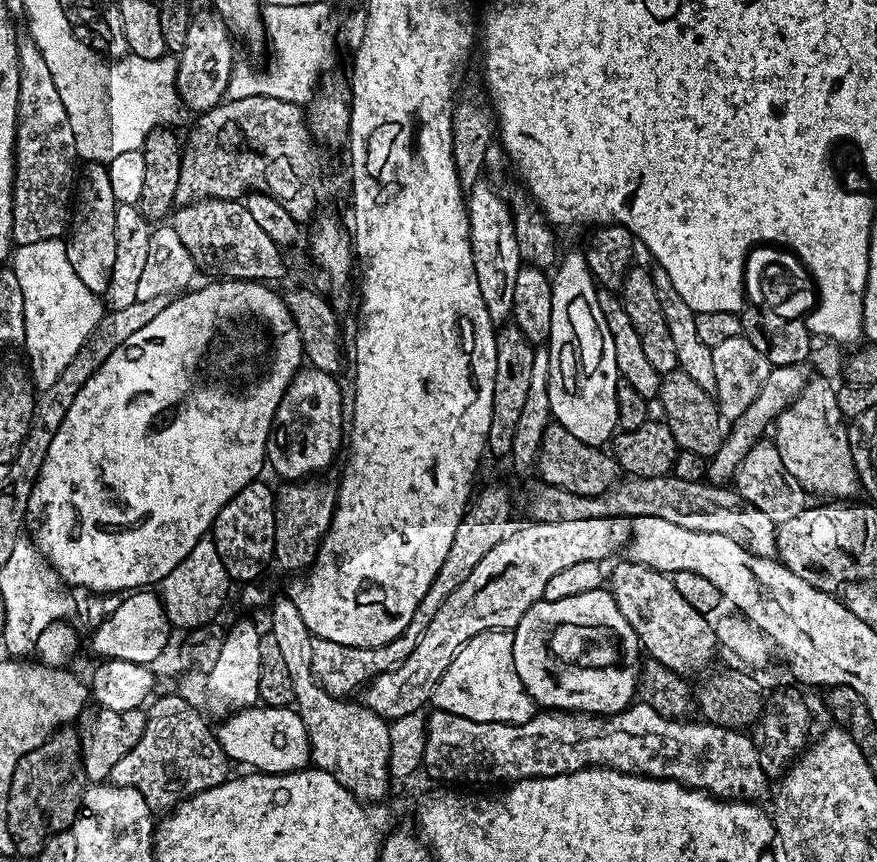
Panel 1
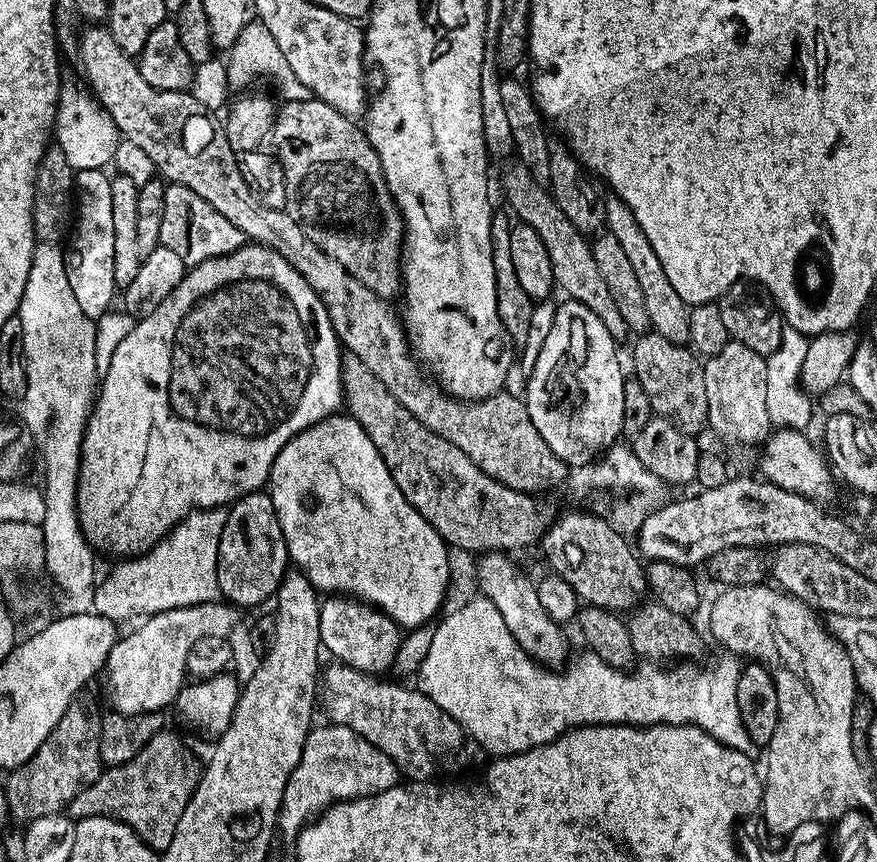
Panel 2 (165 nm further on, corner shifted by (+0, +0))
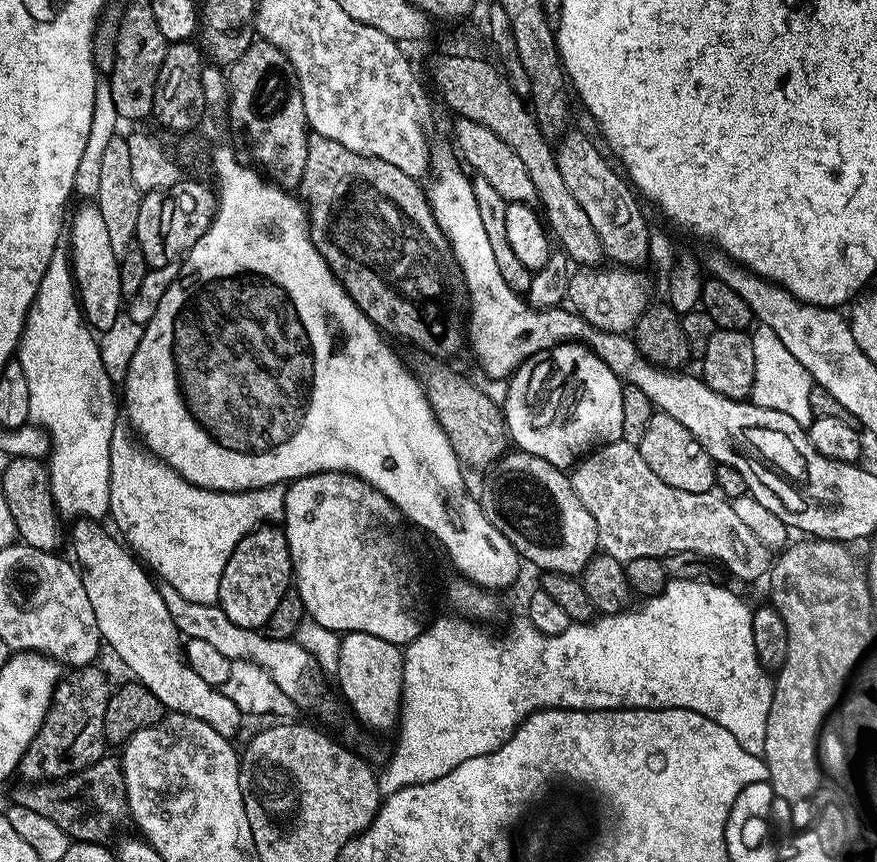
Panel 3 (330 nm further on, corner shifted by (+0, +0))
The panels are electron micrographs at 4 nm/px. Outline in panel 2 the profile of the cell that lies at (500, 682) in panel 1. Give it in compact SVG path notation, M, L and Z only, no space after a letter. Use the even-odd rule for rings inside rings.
M475 598L476 600L468 600L461 606L457 612L452 612L440 625L435 625L432 633L432 641L430 642L430 650L426 654L426 658L422 662L418 673L418 687L420 691L427 694L432 701L438 706L442 706L442 710L446 710L446 714L450 714L450 718L454 718L461 726L476 739L477 745L481 749L484 748L489 752L489 757L499 758L502 756L513 756L519 752L525 752L531 748L537 748L543 744L549 744L551 740L556 740L564 732L569 732L572 728L581 728L587 724L631 724L633 726L647 726L649 724L662 724L667 721L685 721L697 719L699 724L704 725L710 732L715 733L718 742L722 742L726 746L730 746L739 752L749 754L755 753L758 746L750 738L750 734L746 732L746 726L742 724L742 714L738 710L738 678L740 677L741 661L735 655L724 654L724 657L717 662L713 668L698 668L694 666L672 666L667 672L667 667L657 666L652 662L641 663L639 666L633 667L631 670L615 668L602 662L602 658L598 658L593 652L585 651L584 656L580 656L576 661L571 661L571 668L565 667L565 672L553 670L551 667L536 663L532 657L526 654L526 650L522 650L522 646L518 644L514 638L514 634L506 626L506 622L502 622L502 614L498 614L498 606L494 606L494 602L483 598Z

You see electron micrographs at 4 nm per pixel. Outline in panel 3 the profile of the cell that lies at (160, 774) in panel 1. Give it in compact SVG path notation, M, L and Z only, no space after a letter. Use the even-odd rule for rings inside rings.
M105 754L98 762L74 776L61 780L20 782L12 792L12 804L27 806L37 814L50 818L73 841L86 844L99 844L107 841L107 836L116 828L120 819L125 819L128 799L124 793L124 774L120 770L119 759Z

